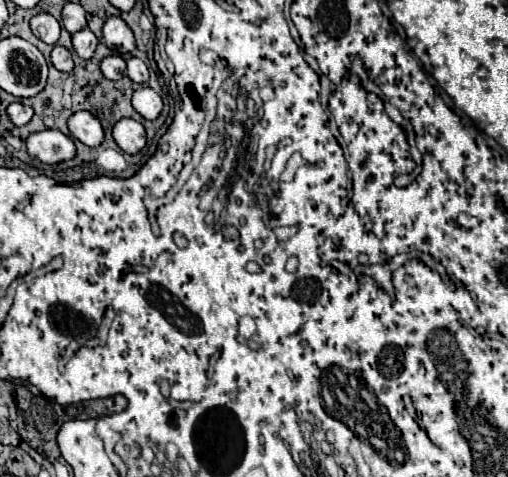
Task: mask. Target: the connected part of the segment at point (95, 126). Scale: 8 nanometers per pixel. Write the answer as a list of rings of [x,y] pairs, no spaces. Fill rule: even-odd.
[[[75,112],[69,118],[69,130],[79,142],[91,148],[97,148],[105,138],[101,122],[91,112]]]

